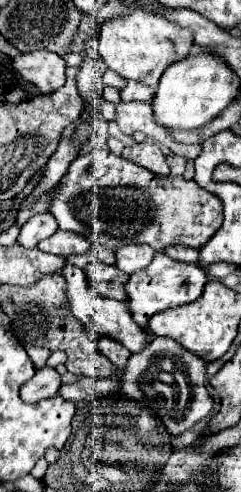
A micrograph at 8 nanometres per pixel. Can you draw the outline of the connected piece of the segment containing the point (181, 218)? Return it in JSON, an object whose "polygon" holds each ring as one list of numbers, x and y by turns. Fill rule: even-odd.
{"polygon":[[93,149,81,153,71,165,69,171,59,181,59,193,53,199,49,211,55,215,59,229,75,231,89,237,93,243,105,245,109,249,117,249,131,243,147,243,155,251,161,251,169,245,191,245,201,249,221,227,223,223,223,201,195,185,195,181,185,181,181,175,155,175,123,157,113,155,111,151]]}

